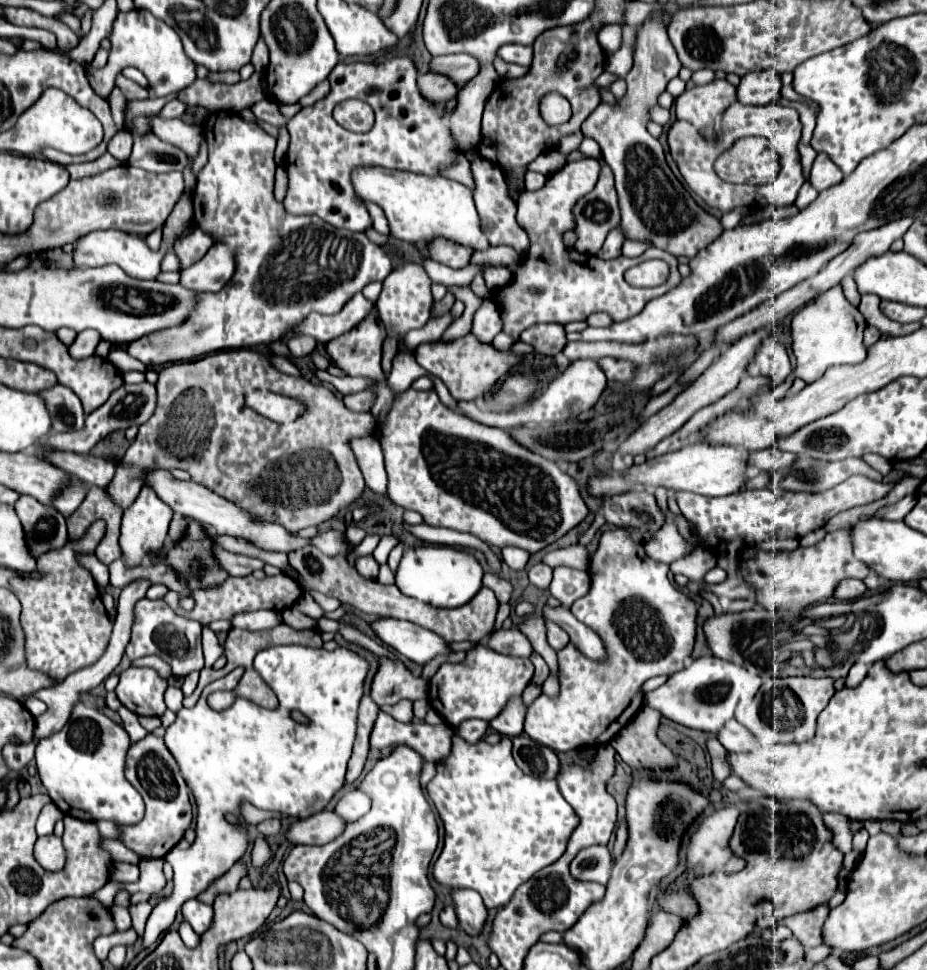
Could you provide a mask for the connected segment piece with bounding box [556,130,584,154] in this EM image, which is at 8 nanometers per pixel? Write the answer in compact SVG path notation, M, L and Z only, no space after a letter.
M578 130L578 132L574 132L572 136L568 134L568 136L564 136L558 144L556 144L556 150L558 152L562 152L562 154L570 154L572 150L576 150L578 148L578 144L582 142L582 138L584 138L584 134Z

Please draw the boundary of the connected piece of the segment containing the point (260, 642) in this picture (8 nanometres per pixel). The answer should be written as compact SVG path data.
M280 624L280 626L276 626L272 630L264 630L264 632L232 628L224 642L224 654L226 654L228 662L218 672L208 670L208 684L214 682L216 678L226 676L228 672L232 672L238 666L250 668L254 656L260 650L278 646L278 644L302 644L302 646L310 646L310 648L322 648L322 638L318 632L302 632L302 630L294 630L286 624Z

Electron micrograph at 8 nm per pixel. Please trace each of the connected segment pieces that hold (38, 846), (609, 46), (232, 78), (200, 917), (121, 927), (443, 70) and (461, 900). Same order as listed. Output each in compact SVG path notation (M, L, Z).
M54 834L38 838L34 844L34 858L38 860L38 864L44 870L50 870L50 872L62 870L64 862L66 862L66 852L62 848L62 840Z
M618 24L600 28L600 44L608 54L614 54L622 46L622 28Z
M208 72L210 82L224 82L224 84L236 84L240 80L238 72Z
M192 898L192 900L186 900L186 902L182 904L182 916L184 916L184 920L186 920L186 922L194 928L194 932L200 934L200 936L202 936L202 932L206 932L206 928L210 926L212 914L214 914L212 906L202 904L202 902L194 900L194 898Z
M112 906L110 911L116 923L117 931L124 931L126 928L130 928L130 926L132 926L132 922L130 922L130 912L128 912L126 908Z
M452 54L452 56L436 56L428 64L430 72L444 74L456 84L466 84L478 74L478 60L468 54Z
M460 890L460 892L454 892L452 898L454 898L454 906L456 906L456 914L458 914L462 930L470 936L482 934L488 910L482 898L478 896L478 892Z

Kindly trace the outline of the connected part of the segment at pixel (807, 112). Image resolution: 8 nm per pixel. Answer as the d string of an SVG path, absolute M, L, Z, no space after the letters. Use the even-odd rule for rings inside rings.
M782 98L782 100L778 100L776 104L778 104L778 106L792 106L792 108L796 108L796 110L798 110L803 126L800 142L805 145L810 145L814 131L814 122L816 122L816 116L814 116L812 106L808 106L806 102L794 102L794 100L784 100L784 98Z

